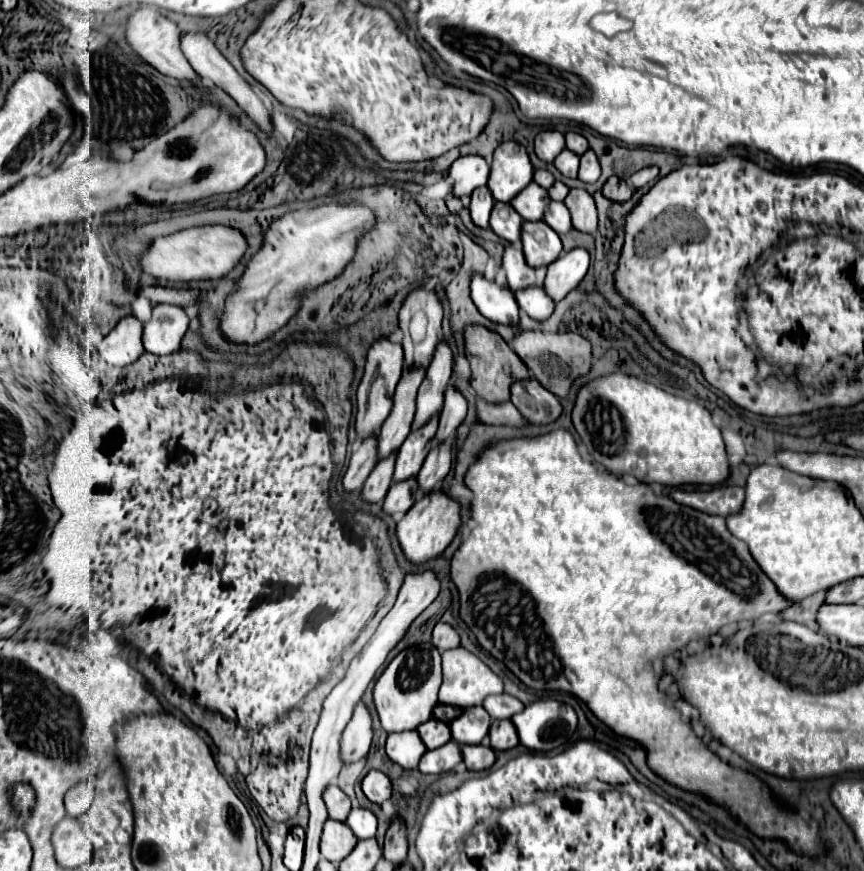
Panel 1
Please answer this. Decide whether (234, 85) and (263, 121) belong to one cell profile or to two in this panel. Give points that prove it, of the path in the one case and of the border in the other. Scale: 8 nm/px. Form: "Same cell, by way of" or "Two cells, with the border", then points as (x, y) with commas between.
Same cell, by way of (254, 101)

